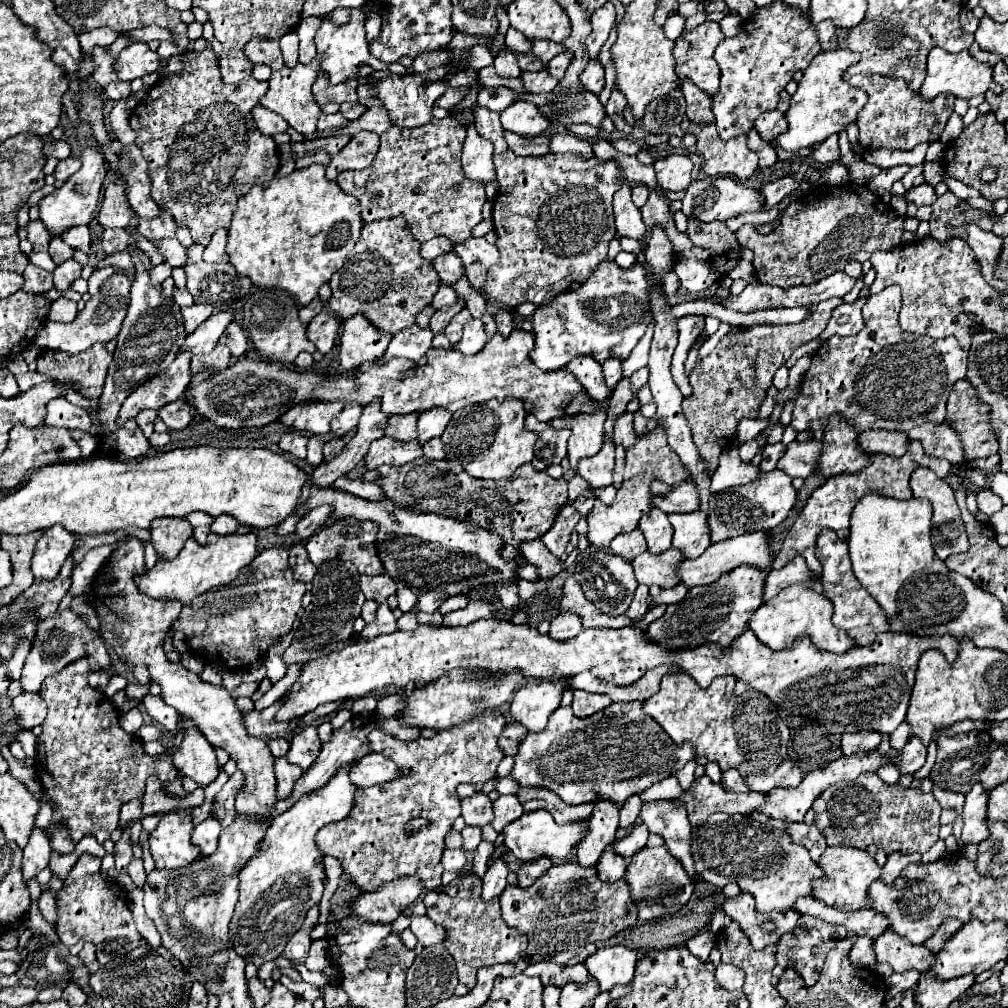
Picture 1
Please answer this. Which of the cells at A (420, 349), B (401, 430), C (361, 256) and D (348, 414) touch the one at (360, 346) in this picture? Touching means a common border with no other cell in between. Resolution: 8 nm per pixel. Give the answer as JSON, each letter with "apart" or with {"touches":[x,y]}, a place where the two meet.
{"A":{"touches":[385,349]},"B":"apart","C":{"touches":[370,321]},"D":"apart"}

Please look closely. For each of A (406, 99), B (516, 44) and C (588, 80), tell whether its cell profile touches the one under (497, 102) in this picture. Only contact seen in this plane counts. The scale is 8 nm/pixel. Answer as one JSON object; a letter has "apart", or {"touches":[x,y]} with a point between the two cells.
{"A":"apart","B":"apart","C":"apart"}

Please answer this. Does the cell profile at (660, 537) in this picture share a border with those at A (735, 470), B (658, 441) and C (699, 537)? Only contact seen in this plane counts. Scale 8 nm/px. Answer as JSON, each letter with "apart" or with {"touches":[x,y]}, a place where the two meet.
{"A":"apart","B":{"touches":[643,515]},"C":{"touches":[672,529]}}

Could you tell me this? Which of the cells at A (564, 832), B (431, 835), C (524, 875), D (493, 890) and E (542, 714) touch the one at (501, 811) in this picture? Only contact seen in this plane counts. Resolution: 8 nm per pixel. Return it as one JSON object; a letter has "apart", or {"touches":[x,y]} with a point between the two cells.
{"A":{"touches":[513,821]},"B":"apart","C":"apart","D":"apart","E":"apart"}

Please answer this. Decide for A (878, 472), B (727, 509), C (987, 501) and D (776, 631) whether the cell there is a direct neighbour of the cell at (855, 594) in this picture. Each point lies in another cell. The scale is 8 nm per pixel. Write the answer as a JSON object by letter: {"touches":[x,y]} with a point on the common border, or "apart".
{"A":{"touches":[815,547]},"B":"apart","C":"apart","D":{"touches":[832,616]}}

